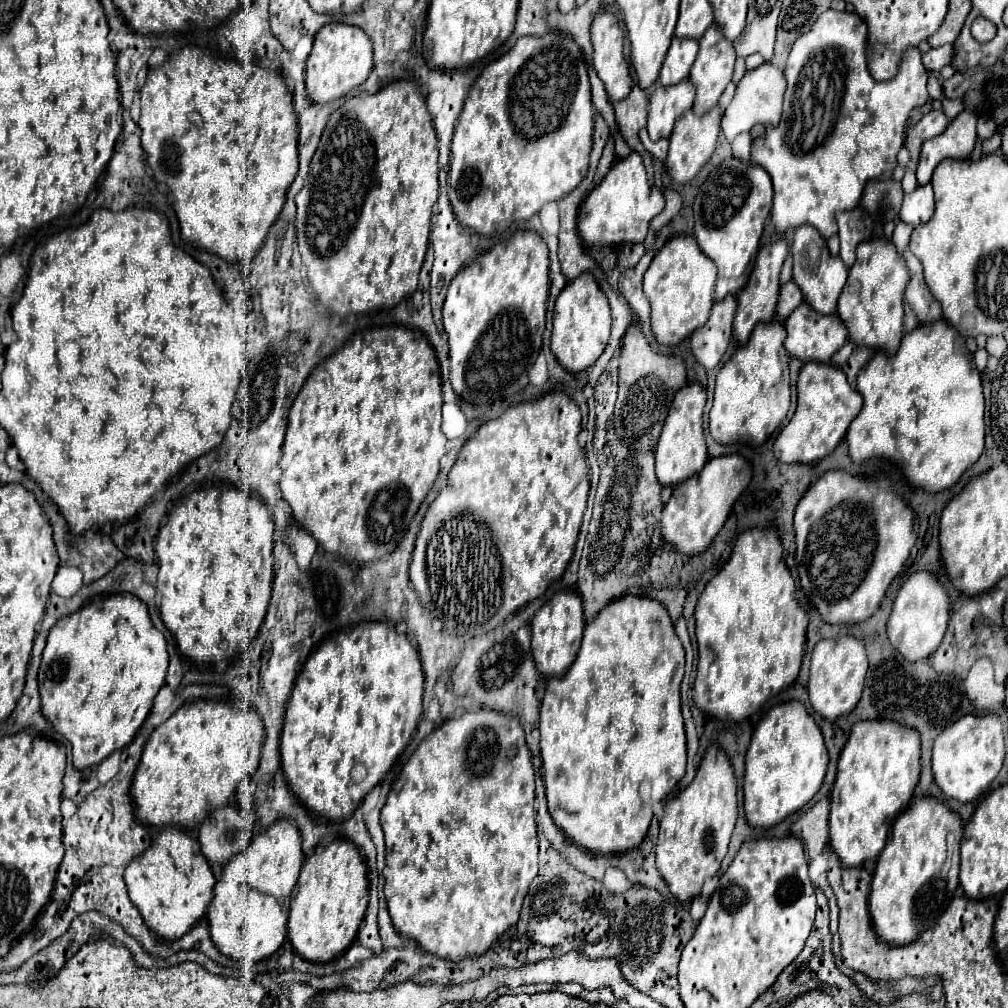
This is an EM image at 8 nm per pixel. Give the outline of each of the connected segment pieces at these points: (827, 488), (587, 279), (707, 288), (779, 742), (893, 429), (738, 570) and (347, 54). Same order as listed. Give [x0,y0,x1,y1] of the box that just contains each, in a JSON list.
[[794,470,916,624],[550,272,610,372],[644,236,714,346],[744,702,828,828],[846,320,984,492],[694,530,808,722],[306,24,372,104]]

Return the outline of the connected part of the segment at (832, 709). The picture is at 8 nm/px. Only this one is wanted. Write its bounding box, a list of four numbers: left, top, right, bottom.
[808,636,868,722]

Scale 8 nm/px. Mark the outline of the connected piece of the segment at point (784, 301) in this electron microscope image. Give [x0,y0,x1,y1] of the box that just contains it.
[776,282,802,320]

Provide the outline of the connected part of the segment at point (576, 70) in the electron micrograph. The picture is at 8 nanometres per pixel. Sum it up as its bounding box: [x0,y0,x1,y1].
[448,30,594,236]

